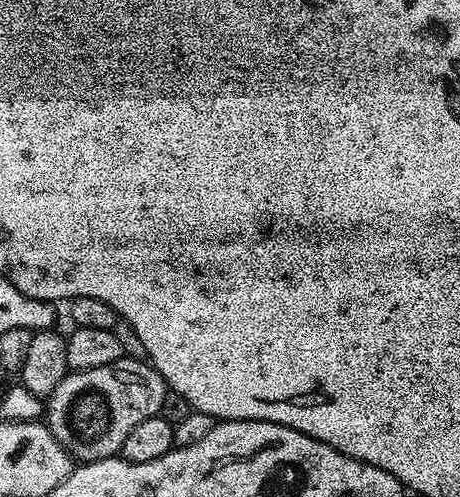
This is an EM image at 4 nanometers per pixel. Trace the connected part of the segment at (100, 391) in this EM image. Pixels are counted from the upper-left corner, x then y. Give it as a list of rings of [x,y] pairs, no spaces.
[[[123,358],[108,366],[96,366],[92,370],[67,372],[65,378],[56,386],[44,408],[44,420],[50,432],[60,442],[65,452],[70,453],[75,461],[91,464],[97,460],[117,457],[124,446],[124,438],[144,418],[159,415],[168,389],[166,379],[149,363]]]

